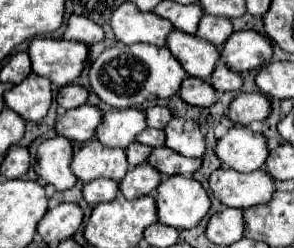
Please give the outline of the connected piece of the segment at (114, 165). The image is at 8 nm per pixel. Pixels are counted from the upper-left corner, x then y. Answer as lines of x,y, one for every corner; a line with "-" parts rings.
98,139
88,141
80,151
76,151
70,165
72,173
84,183
100,177
122,181
128,167
124,149
104,147

